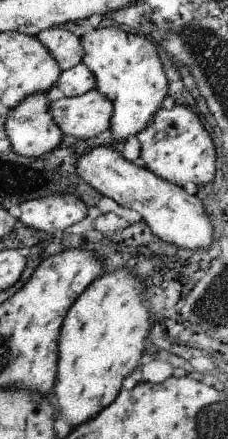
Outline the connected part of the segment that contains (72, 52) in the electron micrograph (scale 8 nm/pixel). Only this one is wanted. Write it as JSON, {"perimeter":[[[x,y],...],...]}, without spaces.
{"perimeter":[[[59,27],[45,29],[45,31],[37,33],[37,39],[47,47],[47,51],[59,63],[61,71],[69,71],[69,69],[77,67],[85,57],[81,39],[65,29],[59,29]]]}

